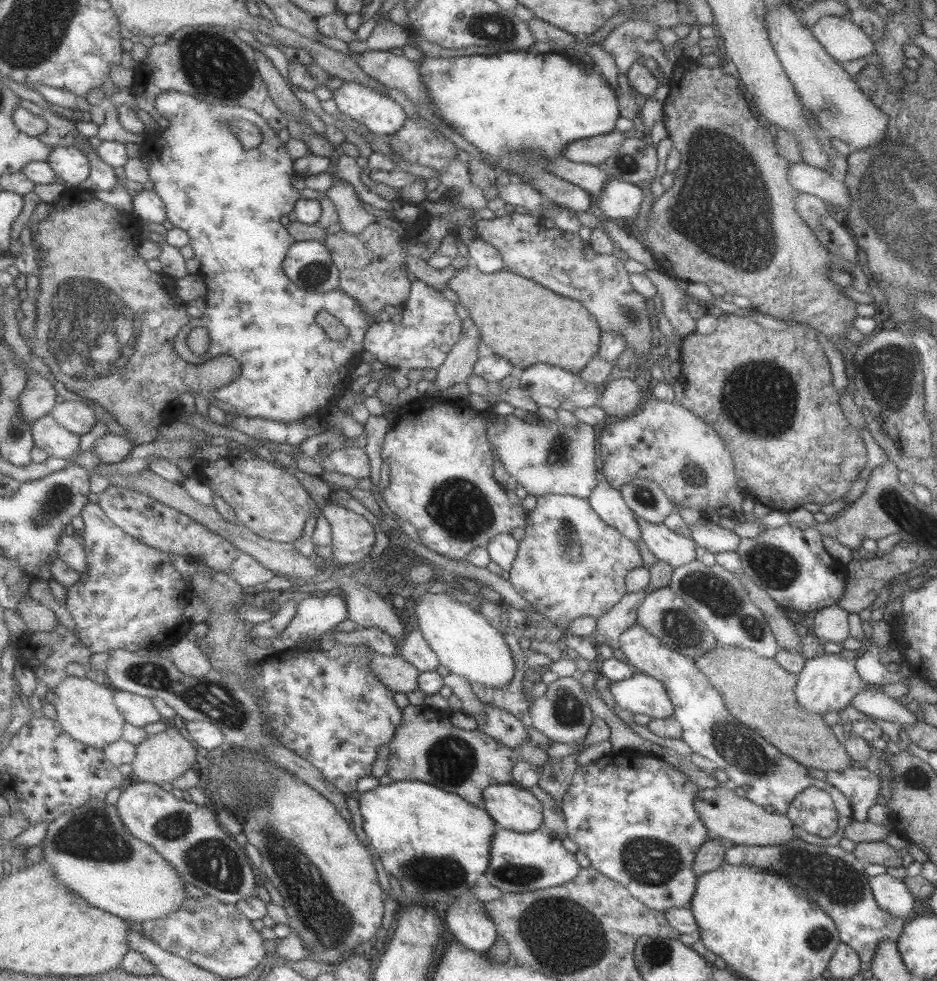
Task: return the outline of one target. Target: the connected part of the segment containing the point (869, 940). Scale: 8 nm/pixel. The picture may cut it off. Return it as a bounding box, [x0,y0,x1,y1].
[722,837,910,962]

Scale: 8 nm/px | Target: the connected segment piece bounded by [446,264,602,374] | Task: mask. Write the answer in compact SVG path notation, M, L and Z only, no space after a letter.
M473 264L457 269L457 273L447 280L446 286L455 292L462 306L469 310L469 316L480 332L480 340L495 355L508 360L513 367L522 369L543 363L578 374L596 356L602 332L597 321L578 300L559 296L556 292L507 269L483 273Z

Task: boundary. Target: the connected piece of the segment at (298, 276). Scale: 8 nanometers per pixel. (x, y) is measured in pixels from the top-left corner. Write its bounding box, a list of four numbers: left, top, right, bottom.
[284,241,340,292]

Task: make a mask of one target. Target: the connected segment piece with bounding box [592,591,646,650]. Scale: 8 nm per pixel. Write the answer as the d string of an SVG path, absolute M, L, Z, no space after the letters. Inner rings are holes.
M626 592L619 602L607 613L596 619L595 630L592 636L603 637L607 646L612 650L618 648L619 636L636 622L637 608L641 605L646 594L640 592Z

